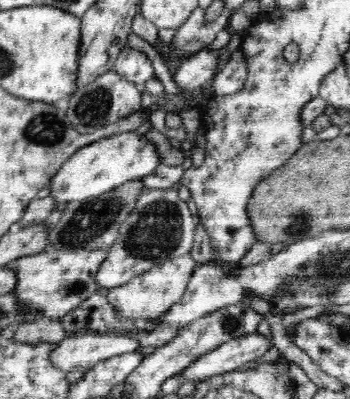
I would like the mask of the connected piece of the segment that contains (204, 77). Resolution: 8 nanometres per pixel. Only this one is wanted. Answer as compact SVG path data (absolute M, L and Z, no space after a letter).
M203 48L189 56L179 68L173 72L173 78L179 88L197 92L209 79L213 79L218 71L219 52Z

